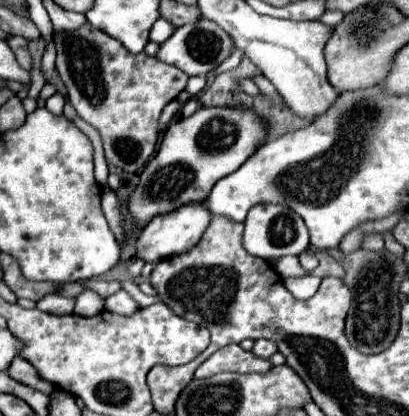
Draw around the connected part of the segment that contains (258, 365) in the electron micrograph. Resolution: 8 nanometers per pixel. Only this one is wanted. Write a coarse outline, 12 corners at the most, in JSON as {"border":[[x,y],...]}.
{"border":[[240,345],[218,349],[194,373],[208,379],[222,371],[268,371],[266,359]]}

